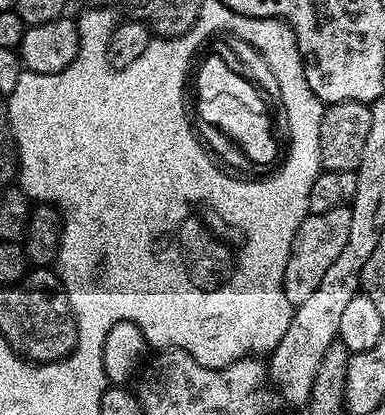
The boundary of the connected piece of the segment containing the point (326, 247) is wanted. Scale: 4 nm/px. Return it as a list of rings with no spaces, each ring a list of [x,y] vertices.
[[[341,205],[332,211],[310,213],[300,223],[294,236],[294,242],[288,255],[288,263],[284,267],[284,295],[288,295],[288,303],[299,305],[320,287],[320,279],[332,267],[332,262],[340,255],[340,250],[348,244],[348,231],[352,228],[352,211]]]

